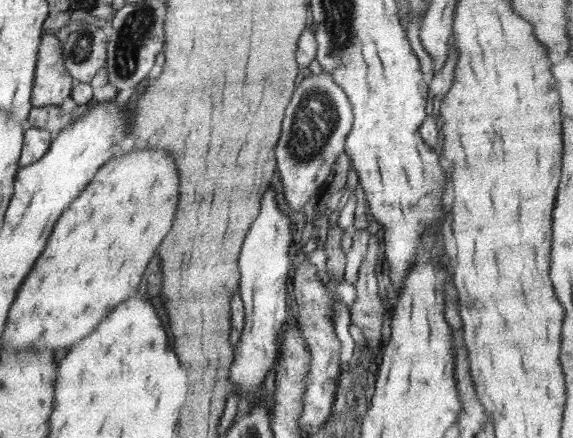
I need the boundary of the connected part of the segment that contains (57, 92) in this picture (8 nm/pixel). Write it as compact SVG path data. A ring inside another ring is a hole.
M55 31L42 33L31 95L32 106L61 106L71 97L74 78L65 68L61 43Z

